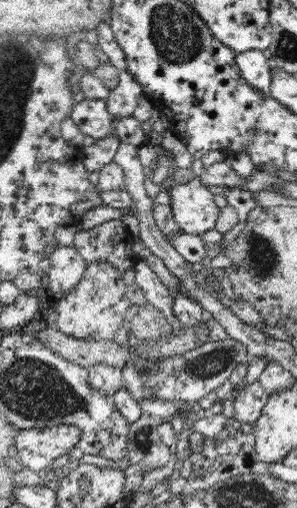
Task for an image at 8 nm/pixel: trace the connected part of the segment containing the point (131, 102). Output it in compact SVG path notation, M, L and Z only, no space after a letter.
M127 69L119 71L120 77L111 88L106 99L106 110L112 119L133 116L141 97L145 94L139 82L127 73Z

